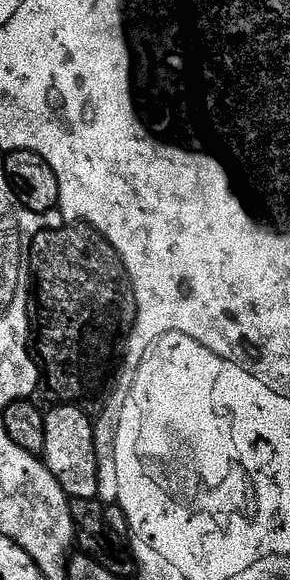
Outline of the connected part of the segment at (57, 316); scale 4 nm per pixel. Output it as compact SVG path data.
M64 226L68 228L49 227L36 235L30 250L30 266L28 267L28 322L30 336L34 341L34 352L38 357L38 367L42 373L43 383L57 397L57 401L74 404L89 414L97 414L108 404L108 399L116 392L116 383L120 380L120 367L124 364L124 355L128 352L128 339L134 336L136 327L136 295L132 289L132 279L128 276L126 266L114 246L103 234L87 226Z

